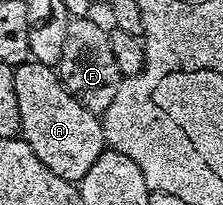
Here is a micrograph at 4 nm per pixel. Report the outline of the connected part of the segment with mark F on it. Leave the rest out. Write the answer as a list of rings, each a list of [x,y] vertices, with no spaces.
[[[74,16],[66,26],[66,42],[62,46],[62,58],[58,65],[58,75],[62,86],[86,110],[102,114],[114,102],[122,79],[118,62],[110,51],[109,29],[88,16]]]

